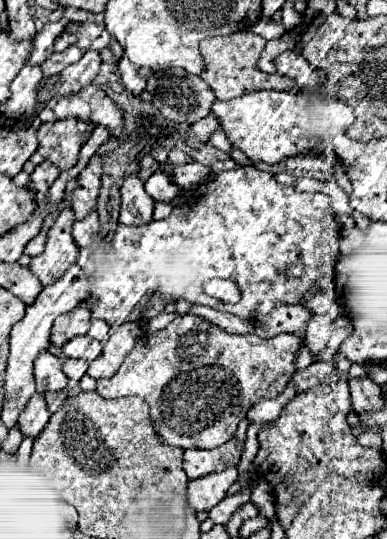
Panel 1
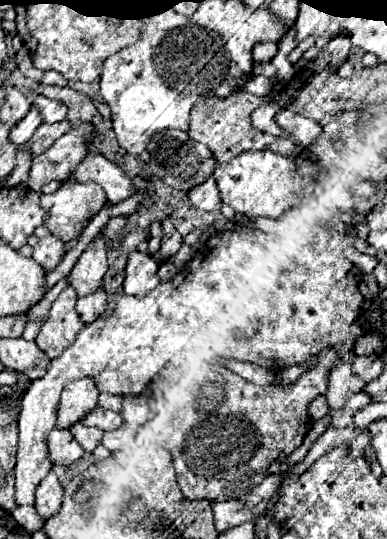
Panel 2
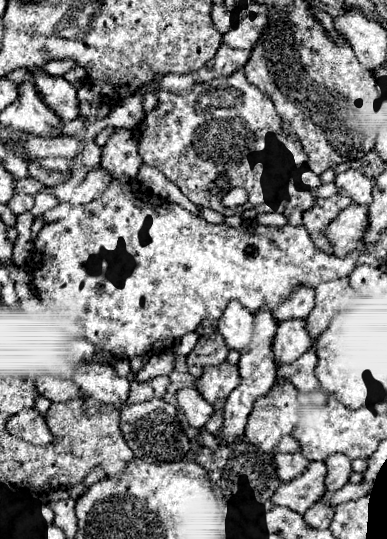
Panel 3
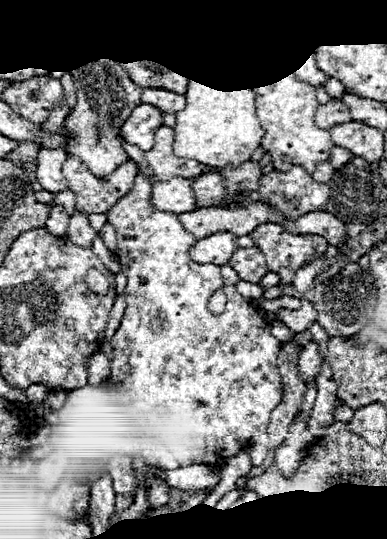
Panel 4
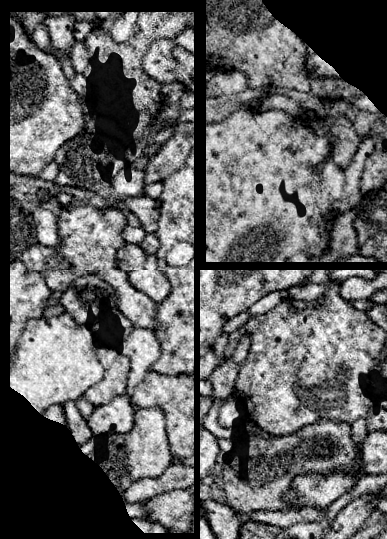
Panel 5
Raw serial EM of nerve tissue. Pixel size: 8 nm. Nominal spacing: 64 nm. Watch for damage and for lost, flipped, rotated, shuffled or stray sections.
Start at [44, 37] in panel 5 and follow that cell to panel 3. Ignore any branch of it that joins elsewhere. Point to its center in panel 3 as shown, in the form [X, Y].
[53, 536]

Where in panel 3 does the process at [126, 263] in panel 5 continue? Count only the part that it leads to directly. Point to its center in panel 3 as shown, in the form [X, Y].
[209, 350]

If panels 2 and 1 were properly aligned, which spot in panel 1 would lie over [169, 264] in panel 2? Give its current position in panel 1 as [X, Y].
[167, 201]

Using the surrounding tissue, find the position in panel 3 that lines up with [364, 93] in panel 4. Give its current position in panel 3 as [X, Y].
[346, 502]

